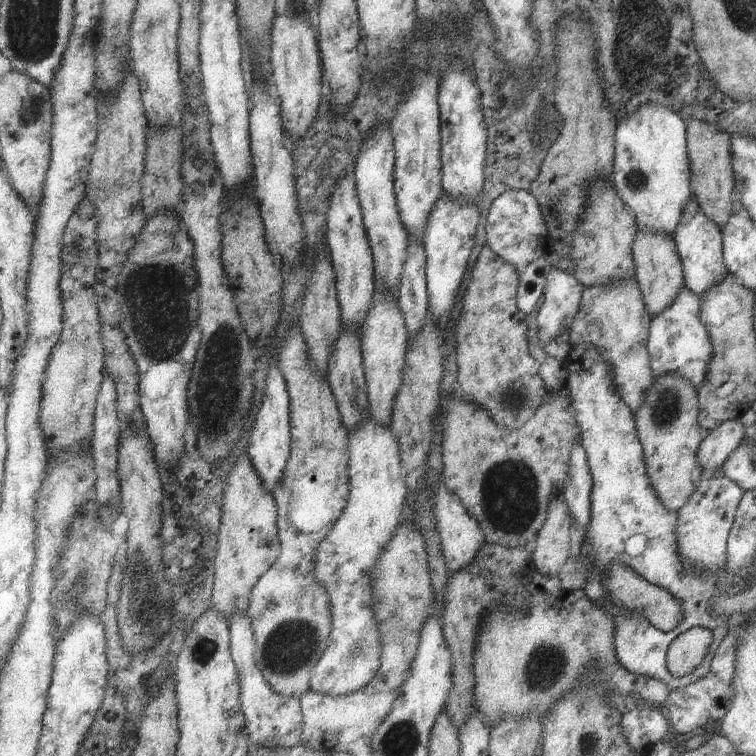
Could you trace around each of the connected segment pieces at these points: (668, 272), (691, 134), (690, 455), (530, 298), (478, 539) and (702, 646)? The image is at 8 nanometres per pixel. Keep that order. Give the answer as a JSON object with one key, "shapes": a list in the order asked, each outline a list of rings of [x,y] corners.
{"shapes":[[[[636,230],[632,244],[634,280],[638,284],[642,302],[650,318],[663,312],[683,288],[682,266],[671,237],[649,231]]],[[[687,119],[685,123],[691,194],[701,212],[720,229],[726,225],[733,210],[731,192],[733,192],[734,180],[730,163],[730,138],[720,127],[714,127],[695,119]]],[[[664,374],[655,376],[642,395],[641,406],[633,414],[650,486],[660,503],[674,513],[689,500],[704,477],[696,463],[696,450],[703,437],[697,424],[698,412],[696,390],[692,385],[675,375]]],[[[504,191],[491,199],[487,223],[487,244],[503,260],[511,263],[518,270],[520,286],[518,288],[518,307],[531,314],[539,300],[543,298],[548,286],[548,274],[555,266],[552,240],[541,216],[538,200],[529,191]]],[[[441,476],[439,483],[433,487],[433,490],[436,492],[434,513],[440,534],[442,554],[446,559],[449,574],[460,573],[480,556],[480,551],[486,543],[486,536],[477,519],[465,508],[460,498],[455,496],[455,493],[449,492],[443,476]]],[[[687,629],[669,643],[665,655],[666,670],[676,679],[695,671],[711,643],[712,634],[707,629]]]]}

